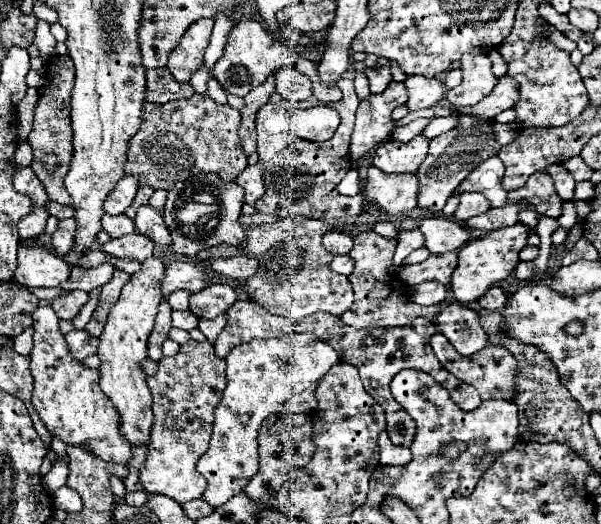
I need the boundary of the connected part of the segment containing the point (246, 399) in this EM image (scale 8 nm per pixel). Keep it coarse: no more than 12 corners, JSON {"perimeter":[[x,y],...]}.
{"perimeter":[[310,333],[226,355],[202,501],[258,471],[268,415],[314,413],[338,353]]}

